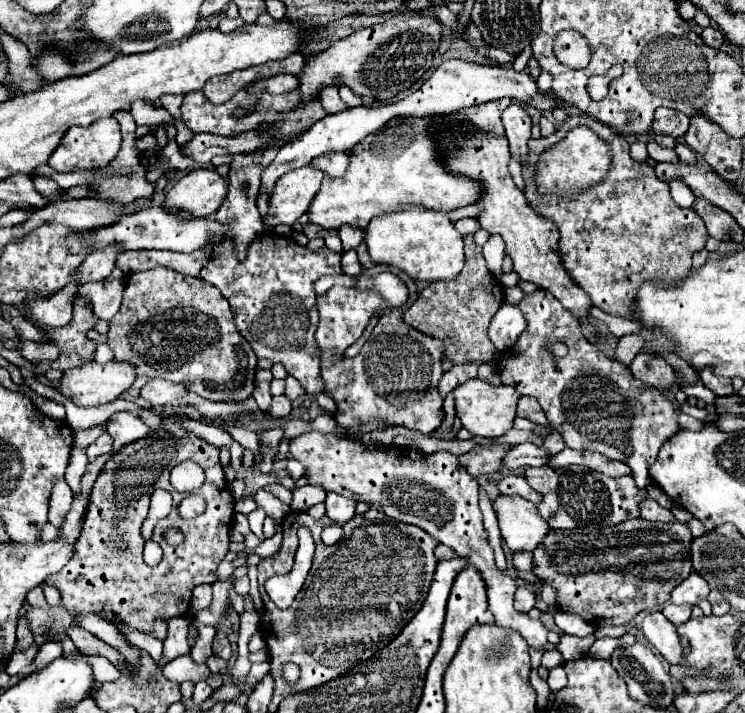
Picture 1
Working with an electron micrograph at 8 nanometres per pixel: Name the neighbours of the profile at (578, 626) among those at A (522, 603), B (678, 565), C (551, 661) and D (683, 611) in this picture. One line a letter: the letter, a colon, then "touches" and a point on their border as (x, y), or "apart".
A: apart
B: touches (578, 615)
C: apart
D: apart

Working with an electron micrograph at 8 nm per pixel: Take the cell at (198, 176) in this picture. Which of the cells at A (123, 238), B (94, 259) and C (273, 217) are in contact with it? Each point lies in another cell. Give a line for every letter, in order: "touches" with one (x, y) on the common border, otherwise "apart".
A: touches (204, 215)
B: apart
C: apart

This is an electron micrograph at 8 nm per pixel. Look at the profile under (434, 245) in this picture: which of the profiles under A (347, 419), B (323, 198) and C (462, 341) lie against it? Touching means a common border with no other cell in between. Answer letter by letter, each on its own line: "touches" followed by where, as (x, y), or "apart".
A: touches (386, 264)
B: touches (406, 208)
C: touches (461, 268)

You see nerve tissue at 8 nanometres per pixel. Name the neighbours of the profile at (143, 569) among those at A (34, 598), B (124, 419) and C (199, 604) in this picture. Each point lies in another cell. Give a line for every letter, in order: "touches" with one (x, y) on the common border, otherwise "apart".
A: touches (38, 607)
B: touches (132, 442)
C: touches (192, 591)

